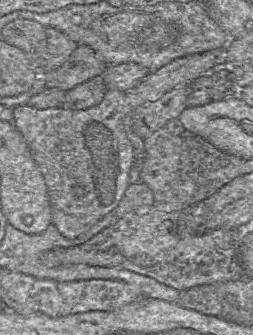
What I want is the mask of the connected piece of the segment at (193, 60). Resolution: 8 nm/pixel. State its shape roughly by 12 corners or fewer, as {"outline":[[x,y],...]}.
{"outline":[[225,48],[177,58],[128,90],[134,110],[191,85],[226,61]]}

